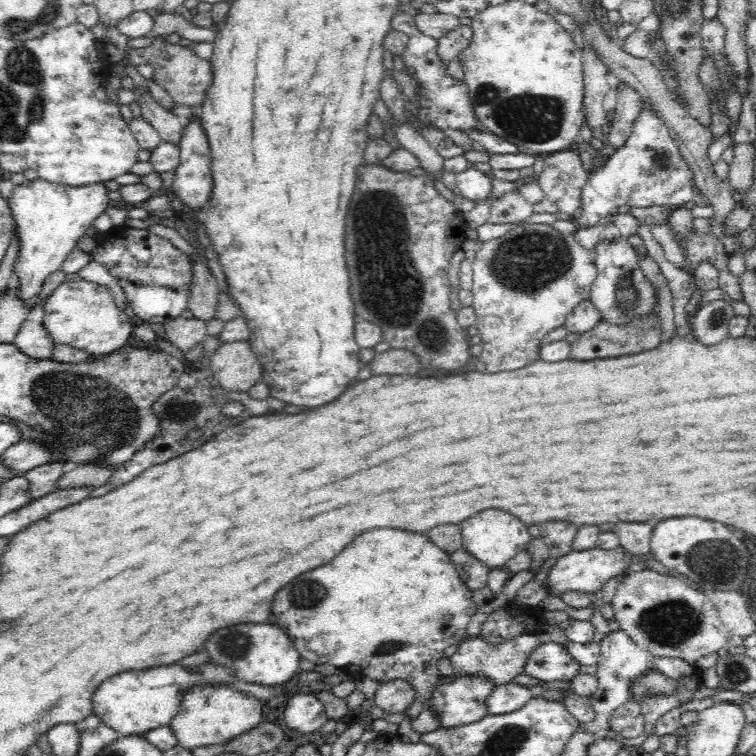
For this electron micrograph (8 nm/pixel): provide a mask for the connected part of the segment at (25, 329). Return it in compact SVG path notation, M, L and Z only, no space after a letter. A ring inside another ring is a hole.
M30 318L22 322L13 343L20 352L40 360L50 359L56 344L43 323Z

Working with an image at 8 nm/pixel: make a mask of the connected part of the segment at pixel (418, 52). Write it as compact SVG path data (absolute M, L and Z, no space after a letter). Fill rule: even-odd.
M397 12L392 17L391 29L400 33L404 33L409 37L406 50L402 53L401 58L405 62L405 70L413 76L419 83L417 93L419 94L419 102L422 106L428 108L429 121L432 126L446 130L460 130L460 132L468 132L468 130L487 131L477 120L476 113L472 108L472 101L468 96L468 85L462 80L456 80L448 75L447 66L440 61L436 48L438 48L439 40L424 35L415 24L415 17Z

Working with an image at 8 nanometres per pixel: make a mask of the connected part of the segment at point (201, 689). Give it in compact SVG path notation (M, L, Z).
M202 684L194 686L184 694L176 716L170 722L170 728L176 735L180 746L192 750L200 746L226 744L228 740L238 738L240 734L256 728L262 722L264 702L252 695L224 686Z

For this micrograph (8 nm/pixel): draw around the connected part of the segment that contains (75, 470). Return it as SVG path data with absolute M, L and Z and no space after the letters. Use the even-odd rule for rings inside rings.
M80 464L66 469L66 472L58 479L56 489L102 486L114 472L114 467L100 466L99 464Z

